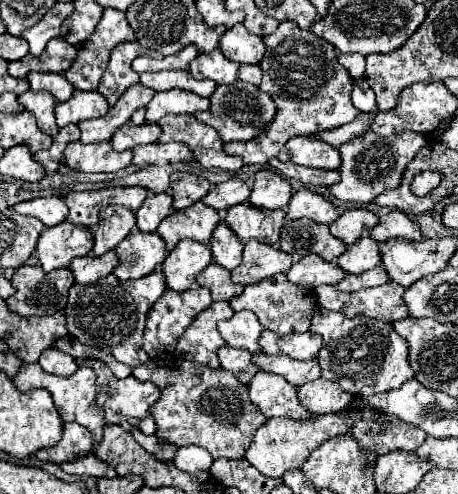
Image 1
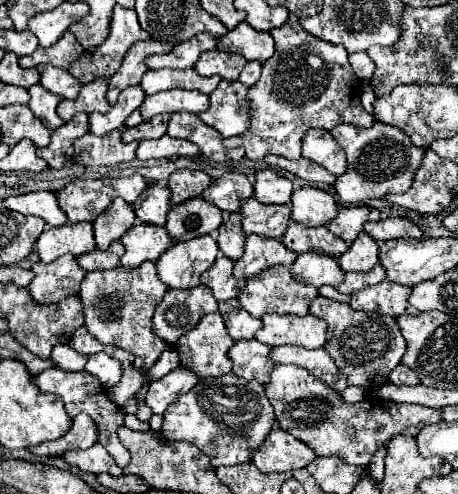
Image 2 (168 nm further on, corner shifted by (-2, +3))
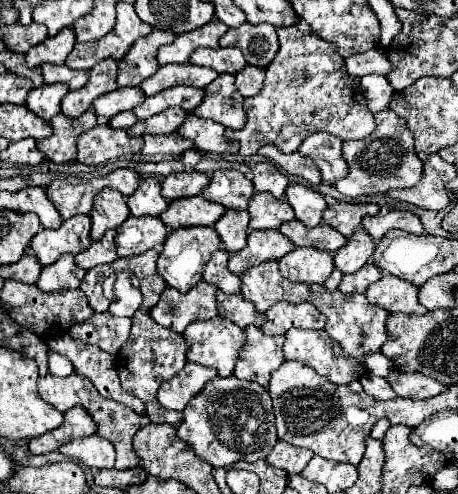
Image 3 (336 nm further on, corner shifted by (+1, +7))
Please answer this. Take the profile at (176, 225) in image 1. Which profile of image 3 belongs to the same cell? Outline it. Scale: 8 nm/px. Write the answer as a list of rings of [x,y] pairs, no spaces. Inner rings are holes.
[[[192,196],[192,198],[170,202],[168,210],[160,214],[160,220],[170,228],[214,226],[222,214],[224,214],[222,204],[210,202],[202,196]]]

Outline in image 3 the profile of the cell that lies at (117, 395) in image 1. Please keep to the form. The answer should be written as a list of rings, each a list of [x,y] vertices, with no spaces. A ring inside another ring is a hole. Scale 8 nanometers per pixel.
[[[188,362],[180,370],[180,374],[176,374],[174,378],[170,378],[168,382],[164,382],[160,386],[160,390],[158,390],[160,406],[164,406],[168,410],[178,410],[178,412],[184,410],[188,400],[196,392],[200,392],[200,388],[214,376],[216,376],[216,370]]]

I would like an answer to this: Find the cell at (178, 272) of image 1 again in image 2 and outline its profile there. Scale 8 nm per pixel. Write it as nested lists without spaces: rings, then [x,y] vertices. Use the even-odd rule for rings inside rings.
[[[209,234],[189,242],[175,242],[157,258],[157,274],[169,288],[195,288],[201,284],[201,274],[215,262],[217,252],[217,242]]]

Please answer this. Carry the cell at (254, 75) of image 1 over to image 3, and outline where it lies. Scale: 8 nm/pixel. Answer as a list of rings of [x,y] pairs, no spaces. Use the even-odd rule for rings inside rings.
[[[246,64],[236,74],[236,88],[242,96],[254,96],[256,92],[260,92],[262,84],[264,84],[264,70],[262,68],[254,68],[254,66]]]

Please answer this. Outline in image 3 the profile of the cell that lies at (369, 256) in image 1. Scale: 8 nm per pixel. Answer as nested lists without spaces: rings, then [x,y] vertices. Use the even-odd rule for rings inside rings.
[[[362,228],[356,230],[356,234],[352,234],[346,242],[346,246],[342,246],[336,254],[334,254],[334,266],[342,272],[342,274],[350,274],[360,270],[372,256],[374,252],[374,242],[368,236],[368,232],[364,232]]]

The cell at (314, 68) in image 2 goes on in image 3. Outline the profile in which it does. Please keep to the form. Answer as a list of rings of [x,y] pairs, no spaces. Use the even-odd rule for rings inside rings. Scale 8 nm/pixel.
[[[298,16],[298,22],[292,26],[276,28],[280,38],[280,50],[274,60],[266,66],[266,80],[262,90],[256,96],[244,98],[246,126],[242,130],[226,130],[228,140],[240,142],[240,154],[256,154],[260,146],[274,144],[280,152],[296,152],[302,140],[312,132],[328,132],[338,136],[340,140],[362,140],[374,130],[374,116],[367,108],[367,102],[362,94],[359,79],[352,78],[344,68],[344,58],[336,52],[334,44],[320,40],[312,28]]]

